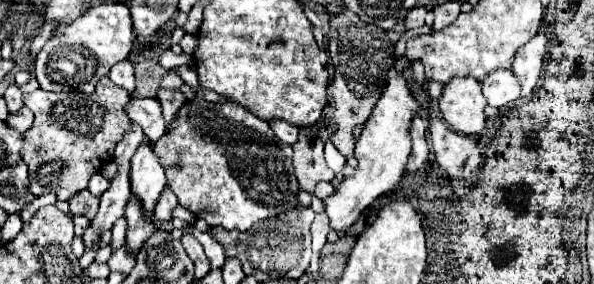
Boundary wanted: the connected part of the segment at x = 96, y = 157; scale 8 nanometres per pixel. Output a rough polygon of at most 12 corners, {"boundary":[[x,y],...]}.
{"boundary":[[39,88],[21,150],[29,190],[87,188],[129,128],[131,96]]}

